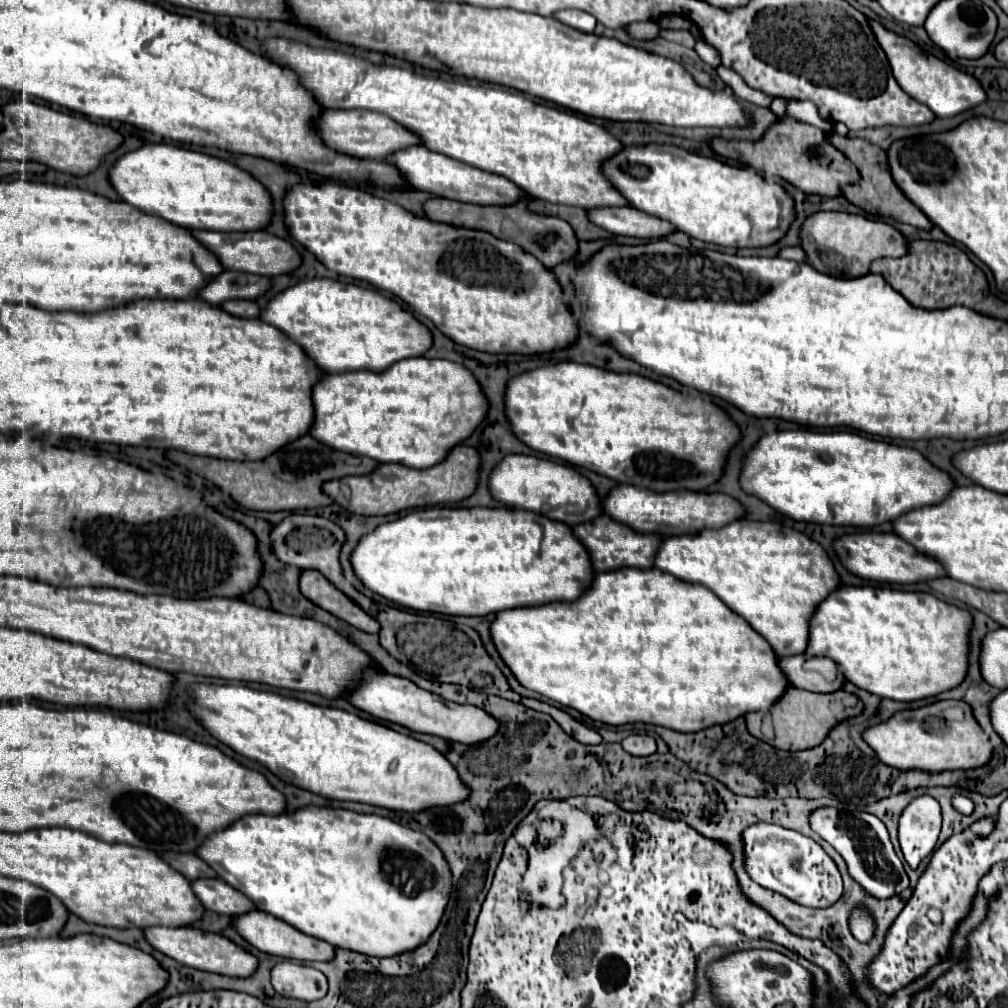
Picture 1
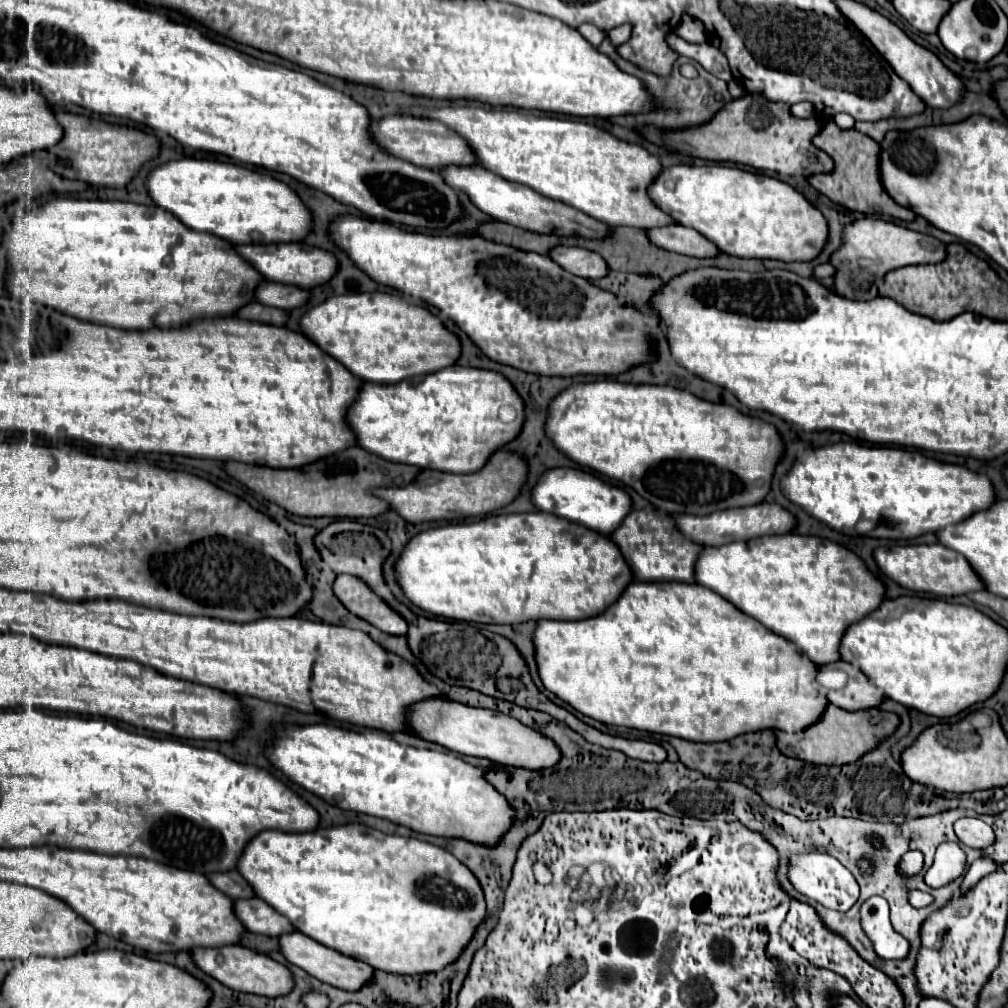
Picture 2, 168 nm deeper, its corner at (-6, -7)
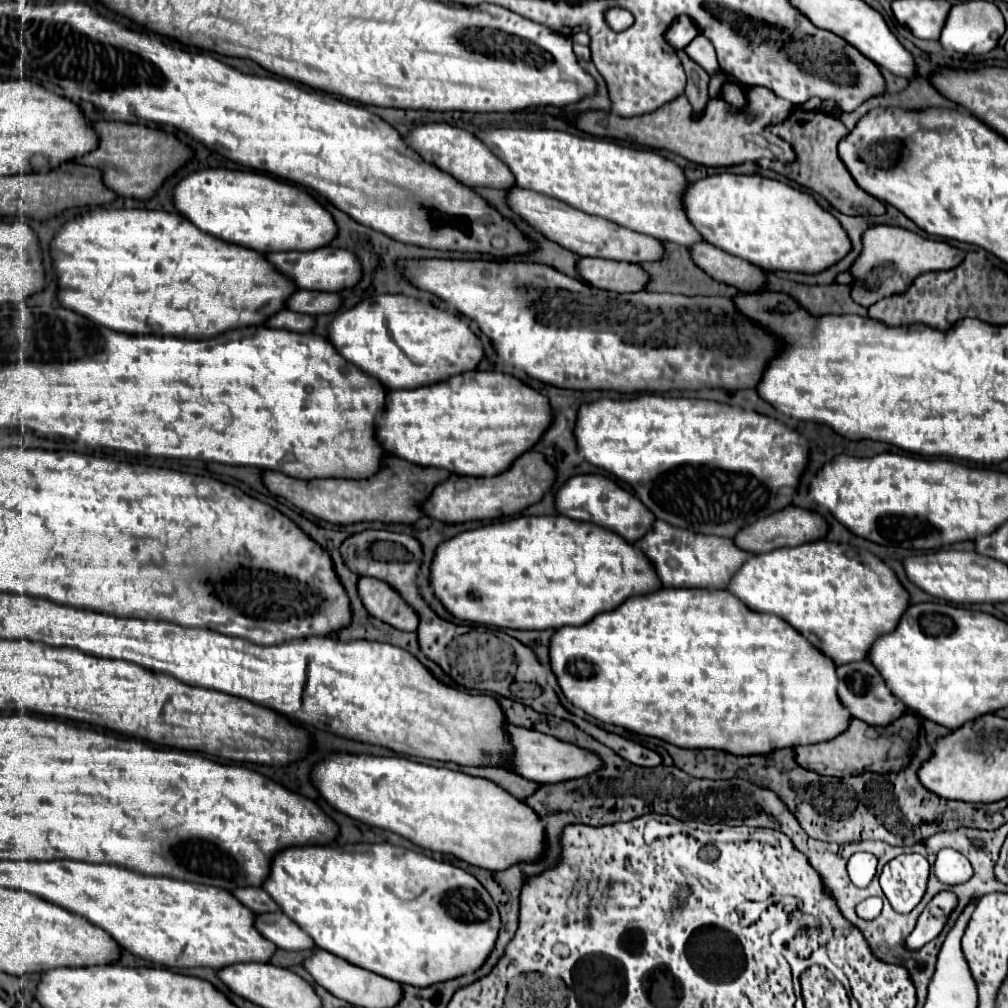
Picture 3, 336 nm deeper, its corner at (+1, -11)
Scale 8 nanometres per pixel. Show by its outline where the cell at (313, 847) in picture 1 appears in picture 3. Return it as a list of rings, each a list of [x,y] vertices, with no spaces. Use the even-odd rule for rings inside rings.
[[[389,843],[285,849],[273,859],[263,889],[279,903],[287,917],[295,919],[313,937],[319,949],[327,949],[353,965],[413,987],[429,987],[477,971],[493,951],[501,929],[495,901],[473,875],[451,863],[435,861],[423,853]]]

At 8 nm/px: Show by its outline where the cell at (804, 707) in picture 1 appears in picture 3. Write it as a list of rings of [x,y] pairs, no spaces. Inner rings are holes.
[[[903,715],[899,721],[887,725],[887,727],[871,727],[859,719],[851,719],[851,725],[845,733],[841,733],[839,737],[819,743],[819,745],[807,745],[807,747],[797,747],[797,761],[799,765],[803,765],[809,771],[815,771],[819,775],[831,775],[831,777],[843,777],[843,775],[859,775],[863,771],[871,771],[871,773],[891,773],[891,771],[901,771],[903,767],[909,765],[909,741],[917,741],[917,733],[919,727],[923,725],[923,717],[915,717],[915,715]],[[895,735],[897,741],[901,741],[895,747],[895,755],[889,755],[889,745],[895,745]]]

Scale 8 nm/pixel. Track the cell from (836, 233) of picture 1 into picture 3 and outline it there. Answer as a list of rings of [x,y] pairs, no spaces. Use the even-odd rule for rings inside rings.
[[[877,225],[863,233],[863,253],[851,267],[853,291],[851,297],[863,307],[871,307],[879,299],[903,293],[917,275],[927,271],[947,271],[957,267],[965,259],[967,251],[957,249],[945,241],[933,241],[921,237],[903,227]]]

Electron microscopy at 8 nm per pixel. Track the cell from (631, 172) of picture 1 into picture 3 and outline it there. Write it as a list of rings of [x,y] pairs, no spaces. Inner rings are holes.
[[[721,173],[689,183],[685,193],[685,209],[689,221],[699,229],[703,239],[729,255],[747,259],[765,271],[795,271],[795,273],[821,273],[839,263],[849,251],[851,241],[841,223],[825,211],[809,193],[797,191],[787,183],[765,179],[761,175],[731,175]]]

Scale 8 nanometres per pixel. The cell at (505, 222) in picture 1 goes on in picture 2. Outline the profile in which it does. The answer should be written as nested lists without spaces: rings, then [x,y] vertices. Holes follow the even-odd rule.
[[[556,245],[548,249],[548,257],[558,263],[564,271],[582,277],[582,279],[600,279],[608,273],[606,261],[598,257],[598,253],[582,249],[582,247],[564,247]]]

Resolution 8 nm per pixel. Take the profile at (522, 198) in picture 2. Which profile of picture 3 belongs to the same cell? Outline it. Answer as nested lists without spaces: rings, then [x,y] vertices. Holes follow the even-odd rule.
[[[513,187],[513,189],[509,189],[507,201],[515,213],[519,213],[529,225],[539,229],[547,239],[559,243],[561,247],[565,247],[581,257],[601,257],[601,259],[627,261],[627,263],[649,263],[649,261],[661,261],[661,257],[663,257],[663,251],[665,251],[663,241],[637,233],[637,231],[631,231],[631,229],[611,223],[603,217],[587,215],[559,199],[551,199],[541,193]]]

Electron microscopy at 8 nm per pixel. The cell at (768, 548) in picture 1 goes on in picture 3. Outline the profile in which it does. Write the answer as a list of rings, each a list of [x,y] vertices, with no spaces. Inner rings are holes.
[[[813,541],[799,547],[783,547],[765,555],[751,557],[729,581],[727,591],[739,597],[749,609],[759,613],[771,613],[785,619],[801,633],[813,633],[819,639],[819,647],[837,663],[863,661],[877,637],[891,633],[901,615],[909,607],[909,593],[893,573],[893,569],[879,557],[853,545],[841,545],[833,541]]]

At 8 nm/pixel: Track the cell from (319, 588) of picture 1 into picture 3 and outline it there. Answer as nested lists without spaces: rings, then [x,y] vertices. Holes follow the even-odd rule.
[[[361,577],[359,593],[363,605],[373,617],[403,631],[415,631],[419,627],[419,615],[415,609],[407,605],[405,599],[389,583],[375,577]]]

